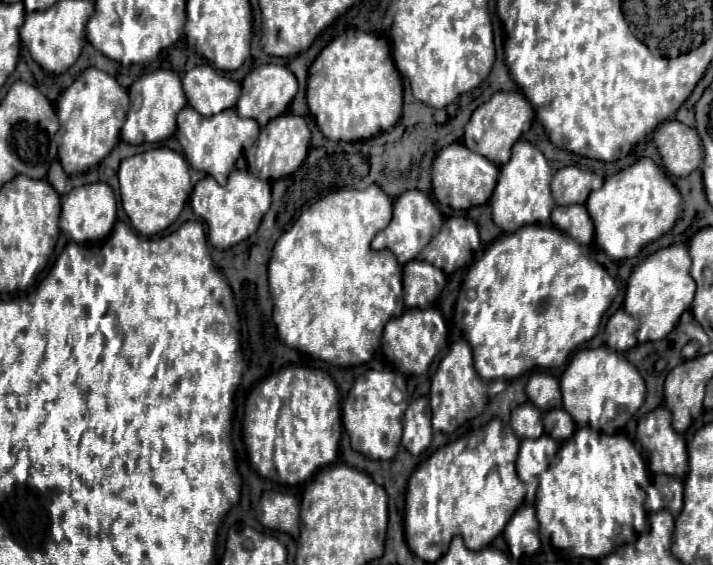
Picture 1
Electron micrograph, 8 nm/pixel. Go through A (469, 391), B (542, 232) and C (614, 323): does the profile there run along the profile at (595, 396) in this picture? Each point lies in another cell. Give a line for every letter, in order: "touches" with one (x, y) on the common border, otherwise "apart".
A: apart
B: touches (571, 355)
C: touches (613, 350)

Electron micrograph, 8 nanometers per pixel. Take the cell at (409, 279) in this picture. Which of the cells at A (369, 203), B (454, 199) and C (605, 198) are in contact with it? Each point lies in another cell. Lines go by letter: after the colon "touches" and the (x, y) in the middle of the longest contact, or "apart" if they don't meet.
A: touches (402, 282)
B: apart
C: apart

